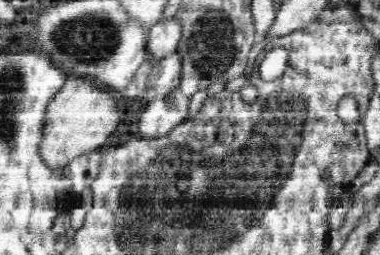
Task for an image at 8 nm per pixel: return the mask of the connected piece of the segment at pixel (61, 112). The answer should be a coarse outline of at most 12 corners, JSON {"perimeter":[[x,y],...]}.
{"perimeter":[[68,76],[47,103],[40,160],[56,170],[96,151],[120,97]]}

